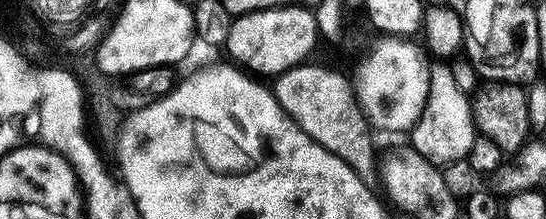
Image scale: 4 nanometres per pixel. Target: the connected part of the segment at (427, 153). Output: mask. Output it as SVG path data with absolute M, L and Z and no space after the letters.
M436 61L428 67L429 93L421 115L410 130L411 150L417 151L431 163L443 165L459 159L467 159L470 145L477 137L476 123L472 119L472 104L469 96L458 89L451 66L444 61Z

